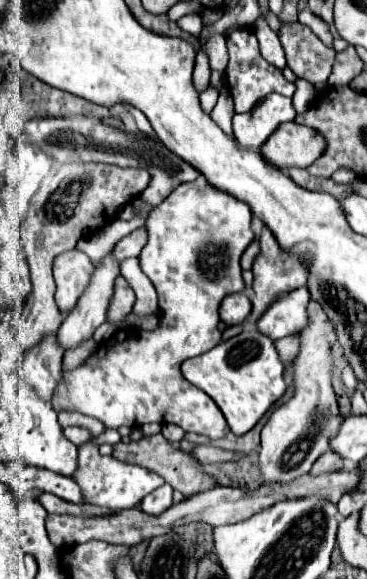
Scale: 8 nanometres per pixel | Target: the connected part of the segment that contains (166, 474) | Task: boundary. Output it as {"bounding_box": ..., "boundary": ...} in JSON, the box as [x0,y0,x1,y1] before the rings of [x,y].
{"bounding_box":[113,433,217,497],"boundary":[[[161,433],[159,435],[153,435],[153,437],[143,437],[139,441],[133,441],[129,445],[125,443],[117,443],[115,449],[113,449],[113,457],[117,457],[119,461],[123,463],[135,463],[135,465],[143,465],[151,471],[155,471],[157,475],[161,475],[167,483],[173,485],[173,489],[181,491],[185,497],[191,497],[191,495],[197,495],[201,491],[207,491],[207,489],[213,489],[217,485],[217,481],[207,475],[199,461],[187,453],[187,451],[181,451],[181,449],[175,449]]]}

